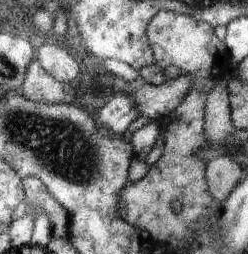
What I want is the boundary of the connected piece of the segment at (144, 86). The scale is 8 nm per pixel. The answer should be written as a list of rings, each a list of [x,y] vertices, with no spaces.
[[[185,73],[165,81],[161,86],[152,85],[141,78],[126,82],[121,77],[112,76],[112,89],[116,94],[129,95],[138,106],[140,116],[149,116],[153,121],[161,123],[167,121],[193,85],[190,74]]]

